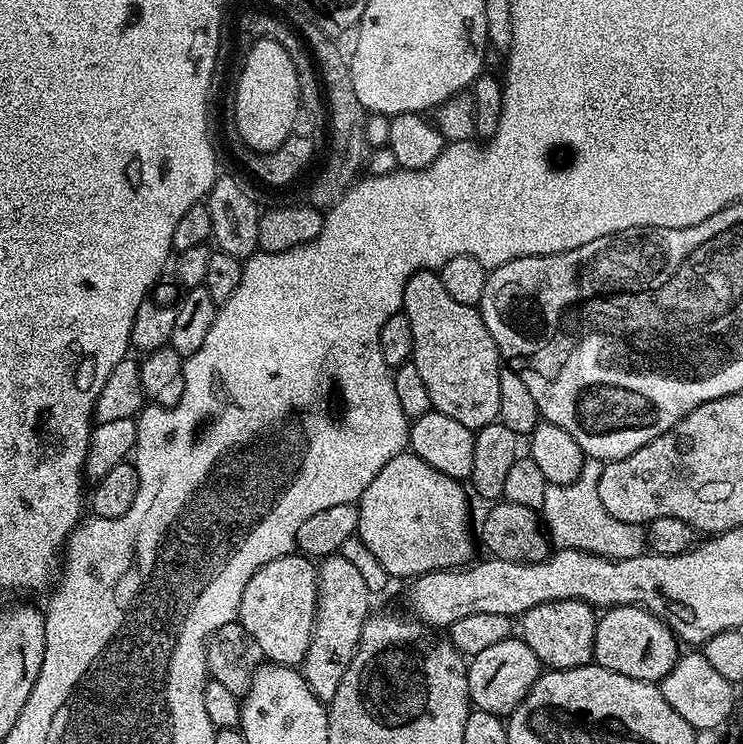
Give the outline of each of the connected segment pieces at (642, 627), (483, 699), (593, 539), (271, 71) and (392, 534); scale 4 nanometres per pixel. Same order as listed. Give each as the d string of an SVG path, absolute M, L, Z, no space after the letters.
M619 604L597 619L592 658L606 670L626 674L626 678L659 682L677 662L676 647L676 635L664 621L635 604Z
M509 638L482 650L482 654L471 657L468 665L468 698L479 711L489 712L501 718L512 712L526 698L534 682L542 675L538 654L530 650L523 638Z
M585 459L582 474L578 474L574 482L549 483L546 486L546 498L538 512L548 539L557 549L582 550L595 556L604 556L607 560L626 560L645 555L645 529L638 524L618 522L618 518L606 514L606 506L602 506L602 498L598 498L601 467L601 461Z
M258 40L244 56L240 77L234 81L234 122L247 149L269 152L293 135L296 115L301 115L298 74L290 54L276 40Z
M408 450L401 452L390 462L386 462L382 470L378 470L374 482L366 486L358 501L358 535L373 552L374 558L382 562L389 577L415 578L447 568L455 570L473 559L474 528L473 525L472 528L468 525L468 496L464 493L464 487L461 481L434 470L434 466L426 466L422 458L413 456Z

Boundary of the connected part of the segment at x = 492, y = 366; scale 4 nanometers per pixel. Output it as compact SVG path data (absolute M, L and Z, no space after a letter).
M425 270L416 272L410 282L406 282L402 311L410 318L410 330L414 334L410 363L418 366L418 374L430 393L433 409L473 430L497 423L502 357L480 317L479 307L462 306L462 302L450 298L439 275Z

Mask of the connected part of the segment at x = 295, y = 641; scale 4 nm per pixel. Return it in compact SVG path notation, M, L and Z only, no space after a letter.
M303 554L266 562L266 566L259 568L254 578L246 582L238 622L260 649L261 657L274 664L303 665L304 655L312 641L312 627L316 625L317 591L317 565Z

